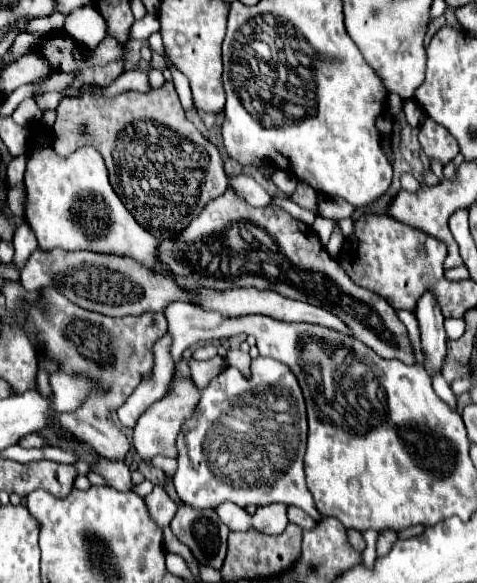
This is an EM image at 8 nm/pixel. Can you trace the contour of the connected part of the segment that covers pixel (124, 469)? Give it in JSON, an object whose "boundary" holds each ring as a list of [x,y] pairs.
{"boundary":[[[101,459],[95,467],[91,467],[95,473],[103,475],[111,487],[115,489],[121,489],[121,491],[129,491],[133,487],[131,483],[131,471],[125,463],[111,463],[107,459]]]}

